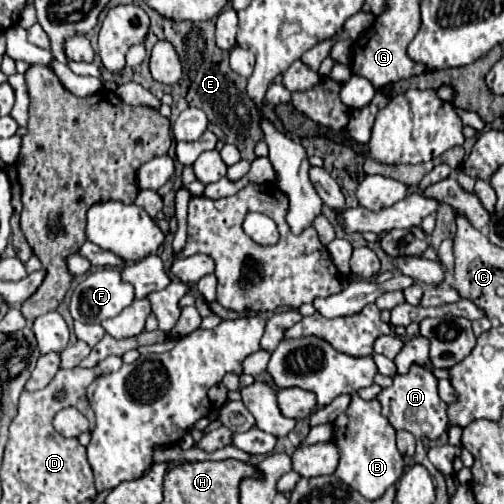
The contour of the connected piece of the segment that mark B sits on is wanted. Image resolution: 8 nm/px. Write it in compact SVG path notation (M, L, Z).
M352 396L350 408L334 420L334 442L340 448L340 464L334 474L366 500L380 498L398 482L404 470L404 458L396 448L396 430L390 426L388 418L380 414L378 400L366 402L360 396Z

